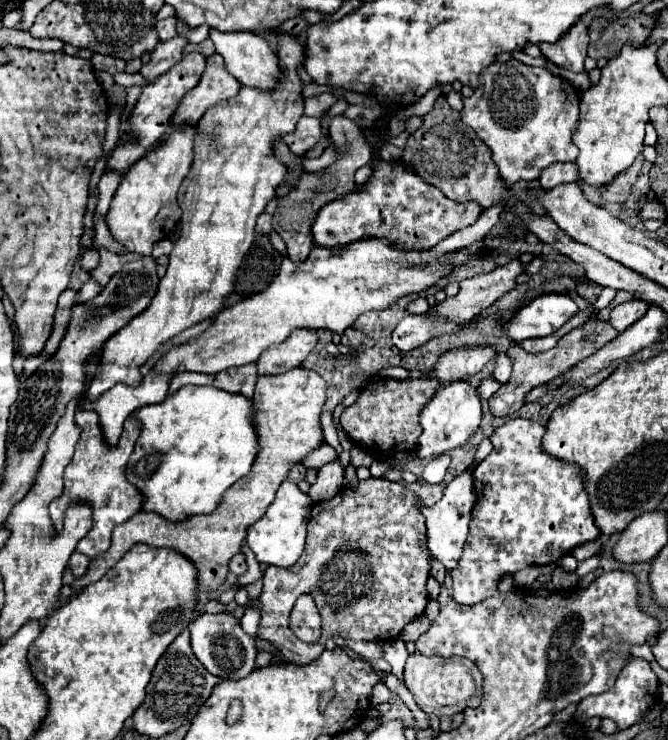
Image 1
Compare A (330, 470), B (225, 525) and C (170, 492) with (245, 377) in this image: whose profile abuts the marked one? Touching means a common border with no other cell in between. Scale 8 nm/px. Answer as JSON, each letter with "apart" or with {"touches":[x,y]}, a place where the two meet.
{"A":"apart","B":{"touches":[254,386]},"C":{"touches":[215,387]}}

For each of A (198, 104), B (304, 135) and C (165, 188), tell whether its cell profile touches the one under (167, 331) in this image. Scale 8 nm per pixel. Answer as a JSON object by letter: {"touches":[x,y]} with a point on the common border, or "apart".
{"A":{"touches":[218,103]},"B":{"touches":[294,129]},"C":{"touches":[186,175]}}

